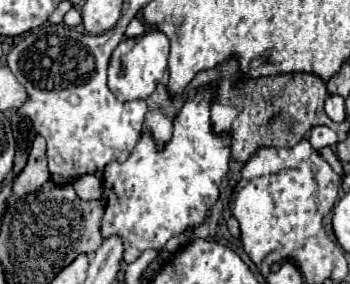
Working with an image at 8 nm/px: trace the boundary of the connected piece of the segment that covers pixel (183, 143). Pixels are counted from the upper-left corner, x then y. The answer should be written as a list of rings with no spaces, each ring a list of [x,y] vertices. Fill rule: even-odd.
[[[197,90],[173,120],[171,140],[159,148],[153,134],[143,132],[135,150],[125,162],[111,162],[103,172],[105,216],[101,222],[103,236],[119,234],[123,238],[127,264],[135,262],[143,250],[161,250],[165,242],[189,226],[201,226],[209,208],[219,198],[219,184],[229,172],[231,136],[215,132],[211,124],[211,104],[215,90]]]

